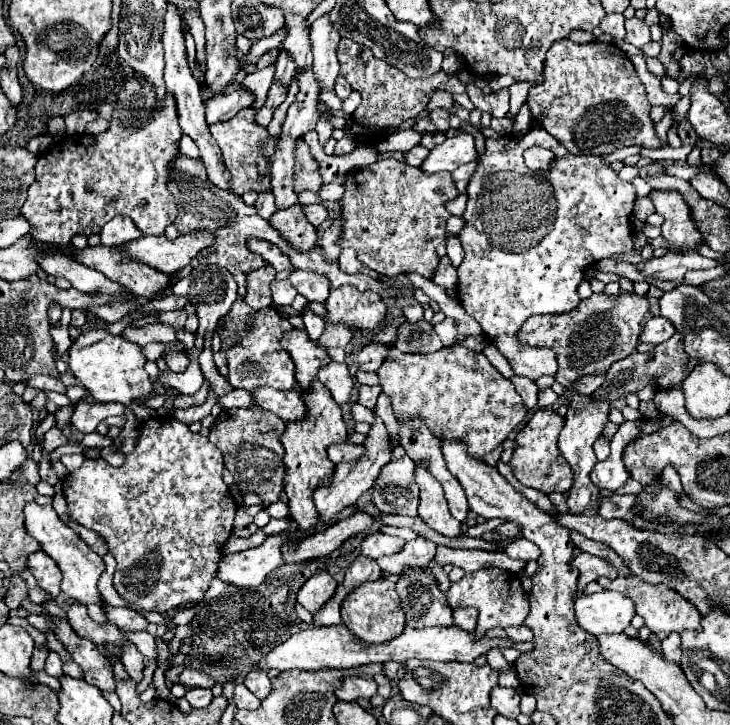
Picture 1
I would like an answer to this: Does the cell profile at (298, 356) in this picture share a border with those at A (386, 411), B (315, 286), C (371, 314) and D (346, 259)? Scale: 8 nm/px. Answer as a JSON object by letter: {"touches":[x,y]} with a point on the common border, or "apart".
{"A":"apart","B":"apart","C":"apart","D":"apart"}

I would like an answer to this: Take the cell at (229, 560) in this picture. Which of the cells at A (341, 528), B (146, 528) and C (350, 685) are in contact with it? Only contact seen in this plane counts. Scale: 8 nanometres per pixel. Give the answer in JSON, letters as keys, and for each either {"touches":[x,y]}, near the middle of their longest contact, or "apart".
{"A":{"touches":[283,545]},"B":{"touches":[216,564]},"C":"apart"}

